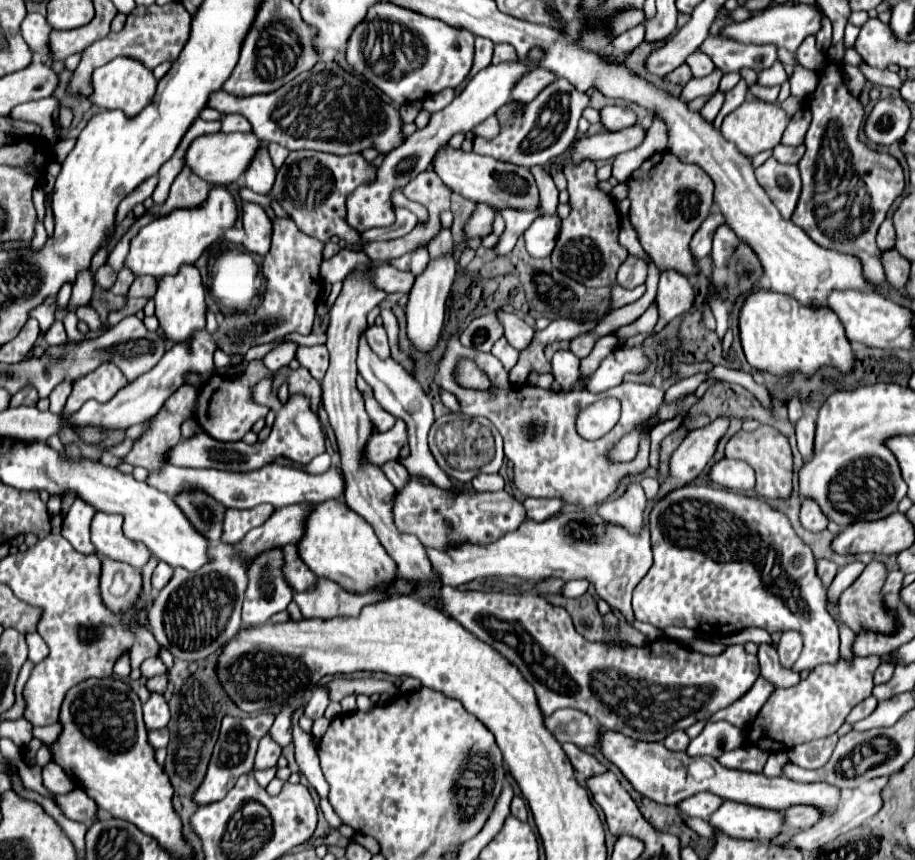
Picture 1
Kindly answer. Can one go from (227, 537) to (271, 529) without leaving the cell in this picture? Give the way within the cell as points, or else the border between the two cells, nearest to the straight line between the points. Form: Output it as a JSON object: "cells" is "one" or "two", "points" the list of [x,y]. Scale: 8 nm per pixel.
{"cells":"two","points":[[241,546],[246,534],[266,522],[275,509]]}

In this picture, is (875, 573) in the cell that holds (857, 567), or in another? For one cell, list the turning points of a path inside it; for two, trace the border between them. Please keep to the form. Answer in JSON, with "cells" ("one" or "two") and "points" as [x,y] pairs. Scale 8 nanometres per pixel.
{"cells":"two","points":[[829,603],[838,607],[842,592],[856,582],[866,569],[866,565]]}

